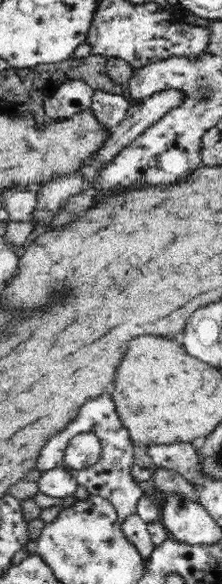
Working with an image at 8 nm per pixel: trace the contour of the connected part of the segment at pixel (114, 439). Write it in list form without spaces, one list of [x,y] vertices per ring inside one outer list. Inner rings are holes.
[[[99,396],[99,398],[93,398],[93,400],[87,400],[81,406],[79,414],[71,421],[71,424],[59,434],[55,434],[41,448],[41,454],[37,458],[36,469],[47,471],[53,470],[53,468],[64,468],[81,486],[85,486],[91,495],[99,495],[106,498],[116,508],[121,530],[125,533],[127,539],[137,546],[138,552],[143,557],[143,564],[146,564],[148,555],[153,552],[155,546],[152,543],[147,522],[137,514],[137,502],[144,493],[131,474],[131,466],[134,465],[133,449],[134,444],[132,443],[129,430],[123,426],[119,415],[117,415],[113,400],[109,396]],[[83,432],[92,432],[97,436],[100,440],[102,453],[99,462],[92,464],[89,468],[75,470],[63,463],[64,451],[67,449],[71,438]]]

